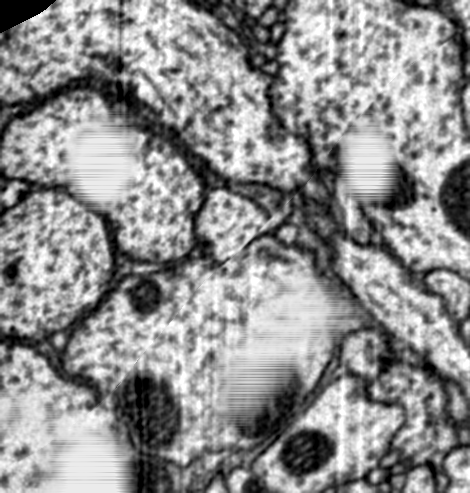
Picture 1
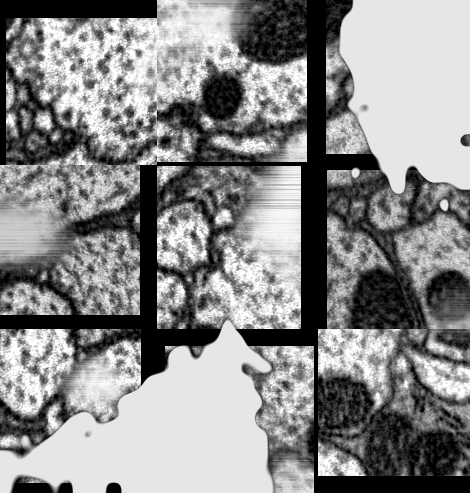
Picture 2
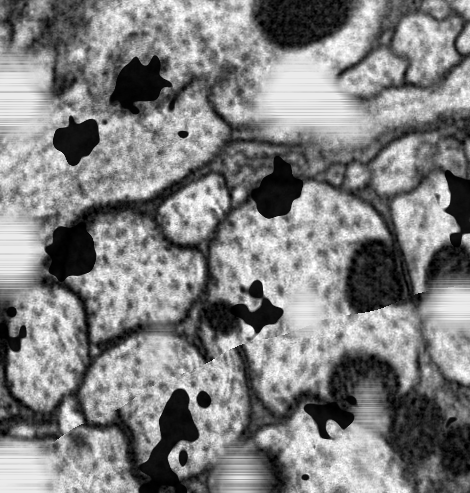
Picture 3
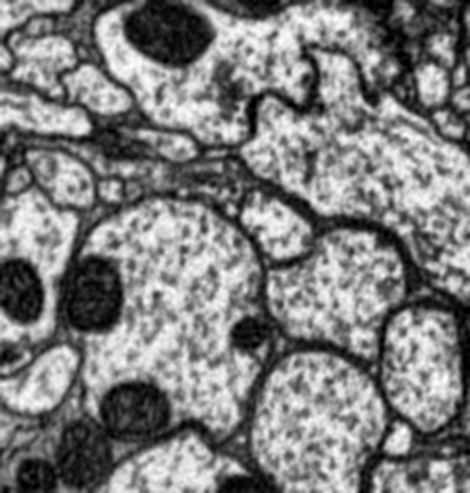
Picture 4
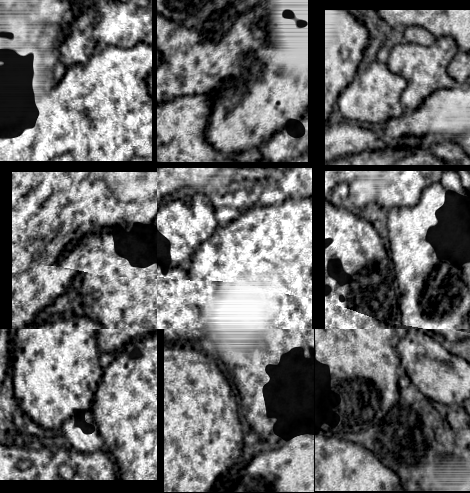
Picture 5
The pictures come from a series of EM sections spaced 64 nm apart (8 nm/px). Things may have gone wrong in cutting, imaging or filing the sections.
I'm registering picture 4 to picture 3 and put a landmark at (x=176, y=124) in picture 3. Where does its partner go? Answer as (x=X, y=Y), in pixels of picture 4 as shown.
(x=294, y=142)

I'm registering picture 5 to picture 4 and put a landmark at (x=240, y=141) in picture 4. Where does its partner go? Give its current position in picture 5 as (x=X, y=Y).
(x=211, y=144)

